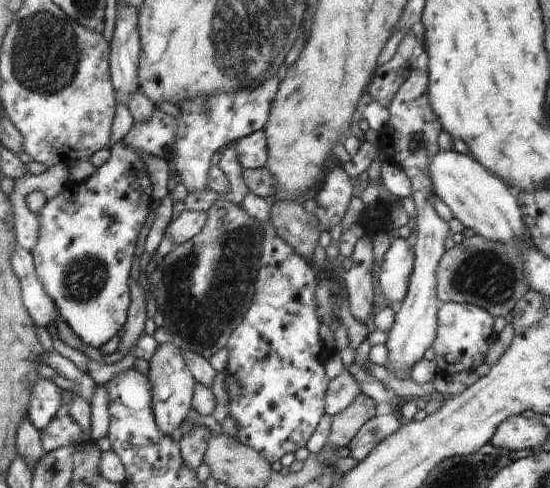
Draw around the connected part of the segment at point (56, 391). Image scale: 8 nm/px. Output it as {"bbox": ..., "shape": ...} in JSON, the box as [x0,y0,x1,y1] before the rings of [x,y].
{"bbox":[27,376,62,432],"shape":[[[42,376],[35,383],[37,383],[37,400],[33,400],[33,412],[28,412],[27,416],[41,432],[58,414],[62,405],[62,390],[51,379]]]}

